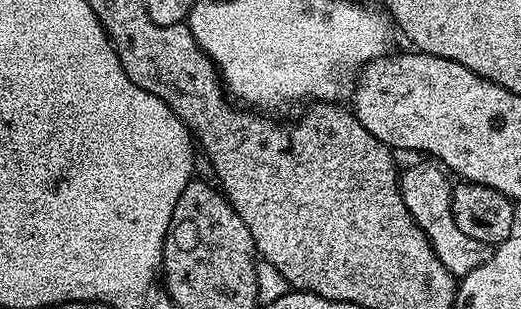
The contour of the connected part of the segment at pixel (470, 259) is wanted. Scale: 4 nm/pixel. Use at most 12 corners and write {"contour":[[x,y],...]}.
{"contour":[[437,162],[401,172],[404,205],[455,277],[491,244],[452,221],[451,180]]}

